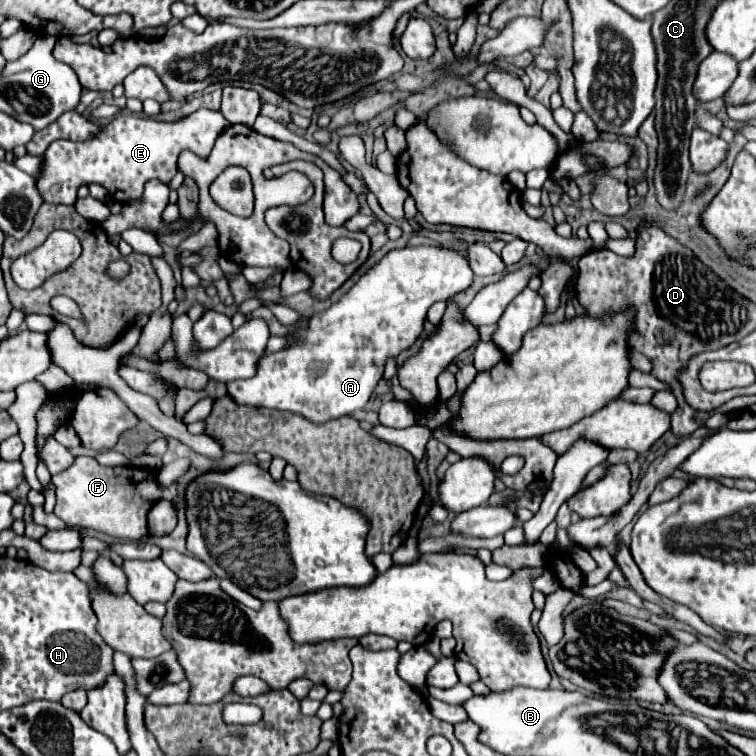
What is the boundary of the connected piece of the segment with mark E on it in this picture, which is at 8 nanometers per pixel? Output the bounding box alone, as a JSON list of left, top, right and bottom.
[35,109,229,205]

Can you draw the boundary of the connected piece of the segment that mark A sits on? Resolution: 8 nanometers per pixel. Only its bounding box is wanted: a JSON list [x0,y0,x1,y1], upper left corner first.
[227,247,473,425]

